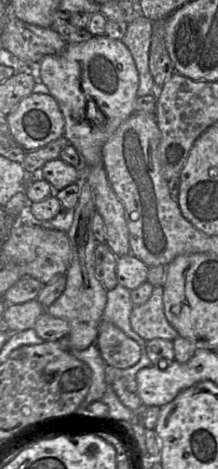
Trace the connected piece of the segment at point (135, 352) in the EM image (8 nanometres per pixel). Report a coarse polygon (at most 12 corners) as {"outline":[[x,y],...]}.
{"outline":[[101,320],[95,345],[105,364],[128,369],[139,345]]}

